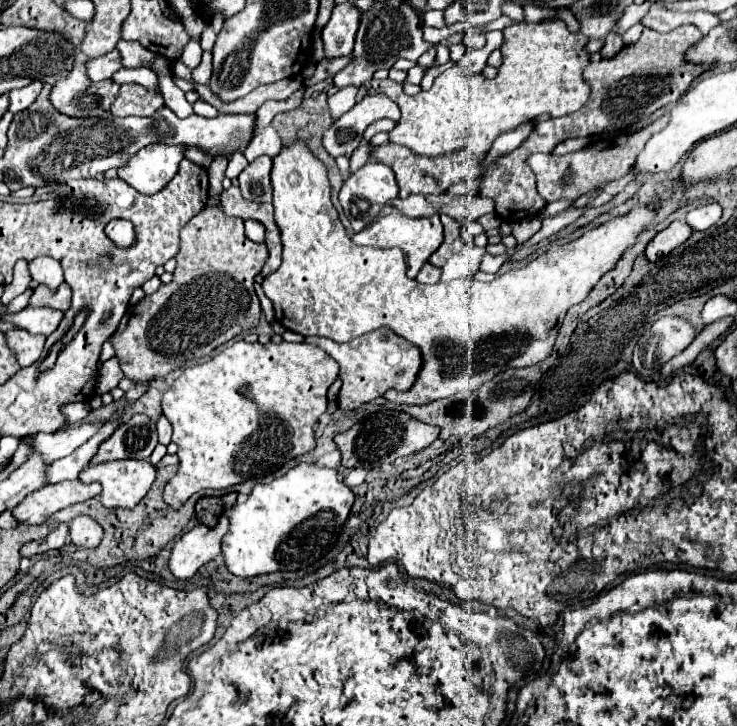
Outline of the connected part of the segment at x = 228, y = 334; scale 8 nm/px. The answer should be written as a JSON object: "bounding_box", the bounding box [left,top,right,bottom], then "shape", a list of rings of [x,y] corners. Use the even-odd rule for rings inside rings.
{"bounding_box":[112,204,268,382],"shape":[[[220,204],[206,206],[182,228],[180,252],[176,260],[178,266],[174,270],[174,280],[170,284],[162,284],[154,294],[144,296],[132,308],[132,316],[124,332],[112,338],[112,346],[120,358],[120,366],[124,368],[126,378],[134,382],[150,382],[174,372],[176,368],[182,368],[184,364],[208,358],[214,348],[228,342],[236,334],[250,332],[260,322],[262,308],[254,292],[254,278],[262,272],[268,260],[268,248],[266,244],[258,244],[246,238],[242,218],[226,216]]]}

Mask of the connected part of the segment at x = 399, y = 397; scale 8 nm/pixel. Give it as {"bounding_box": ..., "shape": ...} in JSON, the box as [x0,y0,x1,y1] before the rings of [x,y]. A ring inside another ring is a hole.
{"bounding_box":[262,140,674,404],"shape":[[[298,140],[298,142],[292,142],[290,146],[284,146],[280,150],[280,154],[276,154],[272,158],[274,166],[272,166],[272,186],[274,186],[274,218],[276,218],[276,224],[280,226],[280,232],[282,232],[282,246],[284,246],[284,252],[282,252],[282,266],[264,278],[262,282],[262,288],[266,292],[266,296],[274,302],[274,314],[276,314],[276,320],[292,330],[292,332],[298,332],[302,336],[326,336],[326,338],[332,338],[336,342],[348,342],[356,336],[362,336],[366,332],[372,332],[372,330],[378,330],[382,326],[390,326],[398,336],[406,338],[408,342],[416,344],[422,352],[422,368],[418,372],[418,378],[414,382],[414,386],[406,392],[386,392],[386,400],[388,402],[398,402],[398,404],[426,404],[426,402],[432,402],[432,400],[438,400],[438,398],[448,398],[448,396],[454,396],[456,392],[476,392],[484,382],[492,380],[496,374],[504,372],[504,370],[510,370],[510,368],[524,368],[524,366],[532,366],[532,364],[538,364],[542,360],[546,360],[552,352],[552,346],[554,346],[554,340],[556,340],[556,334],[564,322],[564,316],[568,312],[570,306],[582,302],[590,292],[592,288],[598,284],[598,280],[610,272],[616,262],[624,256],[624,252],[628,248],[632,248],[638,240],[638,236],[652,228],[654,226],[654,218],[658,216],[658,206],[664,202],[664,200],[670,200],[674,190],[672,188],[666,188],[666,186],[658,186],[656,188],[656,196],[658,200],[654,200],[652,204],[640,204],[640,206],[634,206],[630,212],[622,214],[622,216],[616,216],[612,218],[610,222],[604,222],[592,230],[586,230],[580,238],[568,242],[568,244],[560,244],[560,246],[552,246],[550,250],[546,250],[544,254],[540,254],[538,258],[534,258],[530,264],[522,266],[522,268],[512,268],[510,272],[506,274],[500,274],[496,276],[492,282],[478,282],[478,280],[452,280],[452,282],[438,282],[438,284],[432,284],[432,286],[426,286],[426,284],[420,284],[418,280],[414,278],[408,278],[406,276],[406,270],[408,270],[408,264],[406,264],[406,256],[400,248],[390,248],[390,250],[378,250],[378,248],[366,248],[366,246],[356,246],[352,244],[352,240],[348,238],[346,234],[346,228],[342,226],[340,218],[338,218],[338,212],[336,208],[332,206],[332,186],[330,186],[330,180],[328,180],[328,170],[326,166],[312,154],[310,146],[304,142],[304,140]]]}

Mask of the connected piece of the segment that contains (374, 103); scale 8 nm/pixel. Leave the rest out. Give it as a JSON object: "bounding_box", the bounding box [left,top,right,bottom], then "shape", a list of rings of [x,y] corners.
{"bounding_box":[324,94,400,156],"shape":[[[368,94],[362,102],[358,102],[350,112],[346,112],[342,118],[338,118],[330,130],[324,134],[324,148],[330,156],[352,156],[352,152],[360,146],[364,140],[364,130],[380,120],[390,118],[398,122],[400,110],[398,104],[386,98],[384,94]]]}

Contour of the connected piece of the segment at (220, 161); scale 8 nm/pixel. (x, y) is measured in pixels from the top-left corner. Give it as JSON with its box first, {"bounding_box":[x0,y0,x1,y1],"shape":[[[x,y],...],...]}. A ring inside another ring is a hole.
{"bounding_box":[208,156,228,194],"shape":[[[218,156],[210,168],[208,168],[208,176],[210,176],[210,194],[222,194],[222,180],[226,178],[226,166],[228,166],[228,158],[226,156]]]}

